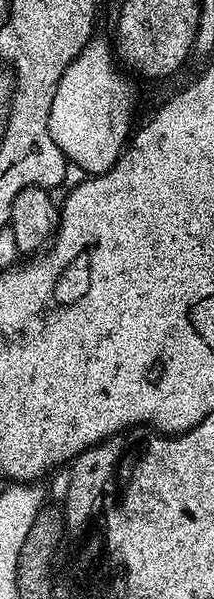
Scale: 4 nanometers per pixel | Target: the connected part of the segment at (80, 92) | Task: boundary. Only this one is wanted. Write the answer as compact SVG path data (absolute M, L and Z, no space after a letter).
M100 39L89 41L67 71L63 71L55 87L55 99L51 99L51 139L55 139L63 151L66 162L73 164L74 161L85 175L112 169L134 128L133 108L137 105L137 93L132 83L117 70L118 62L111 45L110 49L108 43Z

